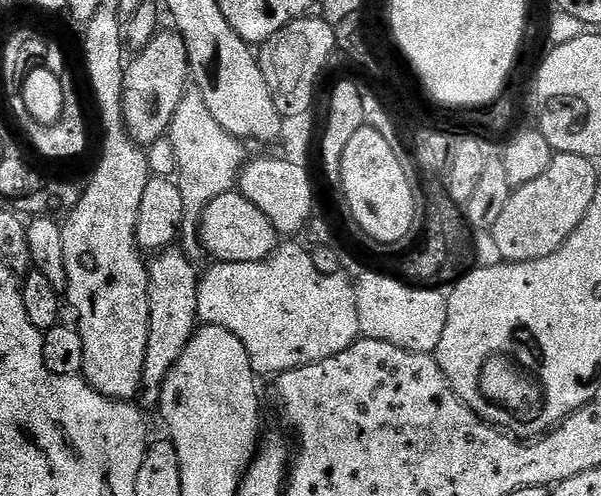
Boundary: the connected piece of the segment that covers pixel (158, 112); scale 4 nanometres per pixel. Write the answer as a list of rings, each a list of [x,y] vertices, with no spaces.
[[[176,31],[156,33],[152,41],[134,56],[123,74],[123,122],[136,145],[149,147],[170,130],[173,115],[183,94],[188,92],[192,71],[186,45]]]

